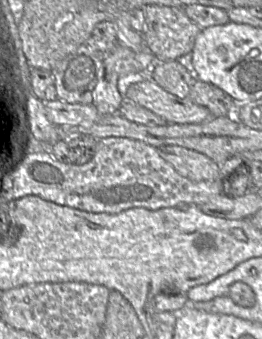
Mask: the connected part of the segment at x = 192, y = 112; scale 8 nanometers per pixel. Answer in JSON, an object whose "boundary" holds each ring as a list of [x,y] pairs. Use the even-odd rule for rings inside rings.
{"boundary":[[[151,79],[132,84],[125,100],[150,110],[171,124],[196,124],[212,118],[208,108],[167,92]]]}

